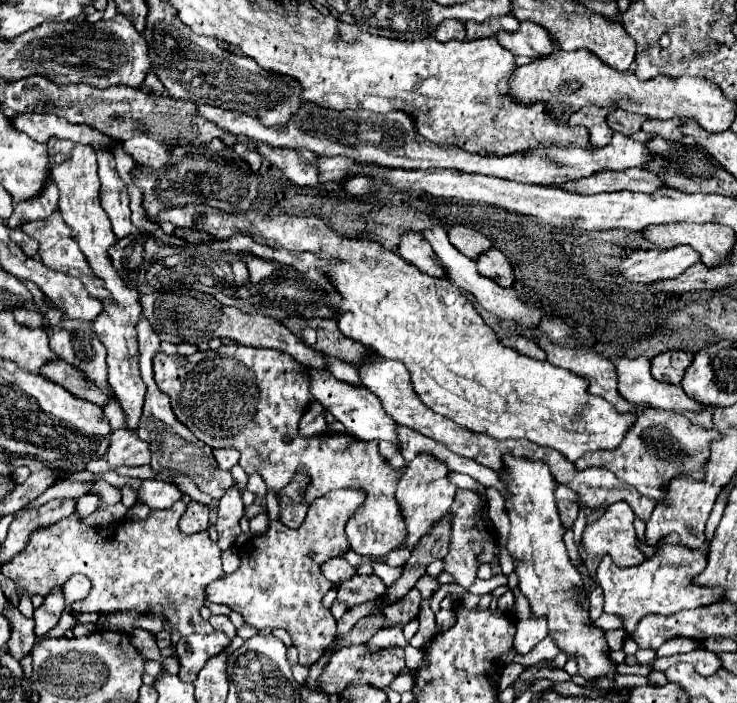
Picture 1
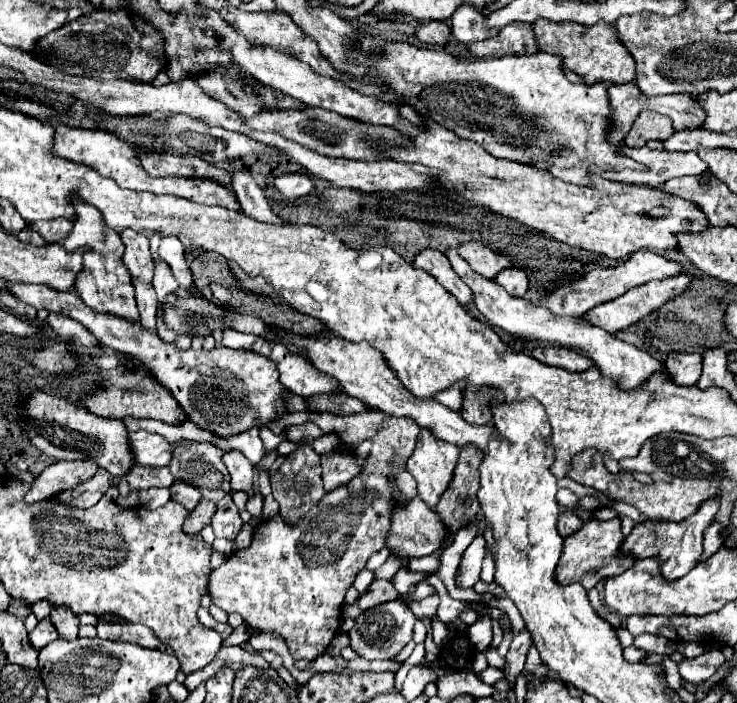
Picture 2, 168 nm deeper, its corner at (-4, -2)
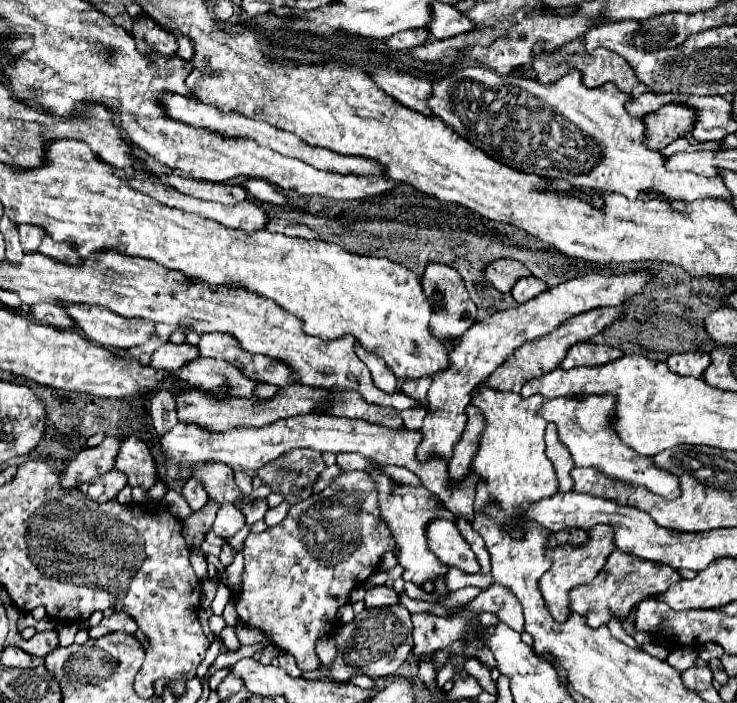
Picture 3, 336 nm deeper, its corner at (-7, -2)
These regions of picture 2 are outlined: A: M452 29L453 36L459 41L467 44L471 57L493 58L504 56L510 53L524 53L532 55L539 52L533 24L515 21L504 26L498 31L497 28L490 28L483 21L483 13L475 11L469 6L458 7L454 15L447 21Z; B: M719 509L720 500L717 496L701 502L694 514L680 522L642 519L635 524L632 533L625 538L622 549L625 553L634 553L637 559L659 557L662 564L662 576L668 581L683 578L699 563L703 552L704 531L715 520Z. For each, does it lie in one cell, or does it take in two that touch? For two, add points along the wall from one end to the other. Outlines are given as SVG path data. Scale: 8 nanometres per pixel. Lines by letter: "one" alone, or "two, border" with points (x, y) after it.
A: two, border (499, 31), (492, 37), (466, 43)
B: one

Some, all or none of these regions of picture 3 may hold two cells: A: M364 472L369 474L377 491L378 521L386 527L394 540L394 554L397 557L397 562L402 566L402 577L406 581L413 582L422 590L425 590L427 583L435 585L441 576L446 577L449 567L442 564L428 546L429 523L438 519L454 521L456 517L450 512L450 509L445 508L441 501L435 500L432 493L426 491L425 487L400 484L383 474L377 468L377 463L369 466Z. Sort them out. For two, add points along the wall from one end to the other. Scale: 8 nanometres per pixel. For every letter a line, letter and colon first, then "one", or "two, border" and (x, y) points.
A: one

